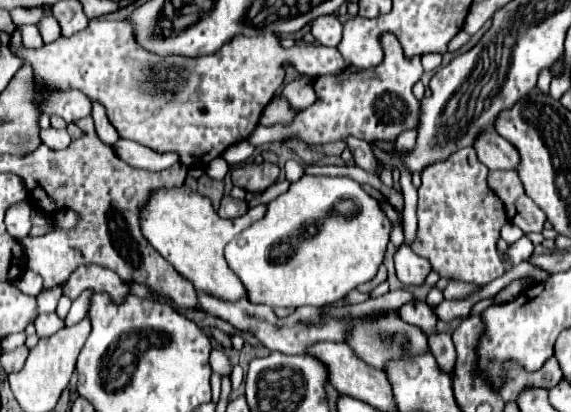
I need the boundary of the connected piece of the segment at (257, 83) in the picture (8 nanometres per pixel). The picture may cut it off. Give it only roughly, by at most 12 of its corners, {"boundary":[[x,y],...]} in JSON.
{"boundary":[[128,22],[16,52],[78,88],[120,138],[204,168],[284,82],[340,74],[336,48],[234,36],[158,58]]}

